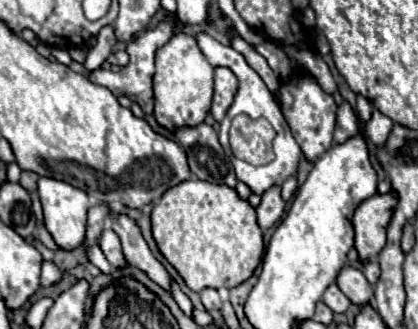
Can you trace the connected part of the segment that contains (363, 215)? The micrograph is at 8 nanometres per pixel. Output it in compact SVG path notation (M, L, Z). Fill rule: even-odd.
M388 191L384 195L376 193L358 205L352 223L356 231L354 247L358 249L362 261L376 257L380 249L386 245L386 231L396 205L398 205L396 191Z

